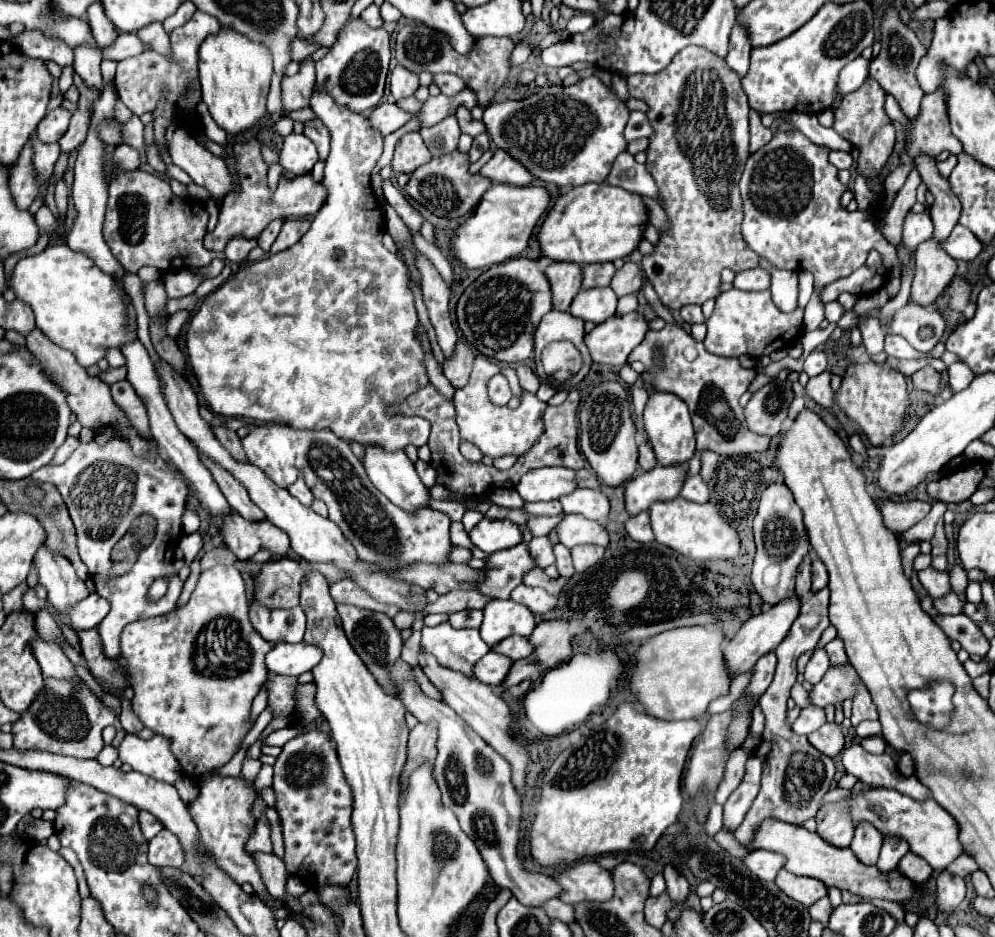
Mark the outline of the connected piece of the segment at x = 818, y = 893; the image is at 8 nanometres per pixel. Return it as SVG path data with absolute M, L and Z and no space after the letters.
M781 869L775 877L775 885L779 889L783 889L783 893L795 901L799 901L805 907L811 907L815 901L819 901L821 897L827 895L827 887L813 879L813 877L799 877L793 875L785 869Z

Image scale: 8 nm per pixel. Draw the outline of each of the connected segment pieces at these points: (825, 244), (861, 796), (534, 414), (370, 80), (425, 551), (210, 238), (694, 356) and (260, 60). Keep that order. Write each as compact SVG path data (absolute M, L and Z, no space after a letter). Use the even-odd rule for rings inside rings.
M783 131L777 133L763 149L751 153L751 157L745 163L743 177L739 181L741 197L743 197L743 239L759 257L765 257L775 267L786 270L811 271L815 275L815 291L811 295L811 301L805 307L803 317L803 329L813 331L819 329L821 321L825 319L825 303L821 299L821 291L825 285L837 281L839 277L845 277L859 269L869 251L877 249L881 253L883 265L893 271L893 275L901 277L899 269L899 257L895 245L887 243L879 229L879 221L865 211L847 211L841 207L841 195L845 187L839 183L837 169L827 161L829 149L823 149L815 143L811 143L803 133L799 131Z
M865 789L861 793L851 793L843 799L849 807L849 815L855 825L861 821L871 823L875 829L881 831L883 837L897 837L909 843L911 853L923 857L933 869L945 869L955 857L961 855L961 843L957 839L957 825L955 819L945 813L933 799L927 801L913 801L911 797L891 791L891 789Z
M477 353L469 383L465 385L465 389L455 391L455 397L453 397L455 409L457 409L457 425L459 425L461 437L471 441L473 445L477 445L481 449L481 453L485 453L485 455L489 455L493 459L509 455L509 453L519 457L537 441L539 433L543 431L541 415L543 415L547 403L539 401L533 393L523 391L521 405L517 409L494 405L487 399L487 381L495 373L499 373L499 365L489 361L481 353Z
M361 17L349 19L329 53L315 63L315 87L323 89L337 105L355 113L371 111L379 105L385 89L385 75L391 59L387 29L369 27Z
M287 423L257 425L243 439L243 449L249 461L263 469L271 481L283 485L283 489L295 483L301 475L311 493L325 501L329 507L329 519L341 527L343 535L353 543L359 559L377 563L383 569L403 567L411 561L447 561L451 549L449 515L431 507L419 507L415 513L409 513L393 505L369 481L361 461L353 455L351 447L343 439L335 437L331 429L293 429Z
M249 141L245 145L235 145L235 157L237 157L237 169L239 169L239 187L235 193L227 195L227 199L221 205L217 227L205 235L205 249L207 251L225 251L227 243L233 237L247 237L257 239L261 231L269 225L269 221L277 217L305 217L315 215L319 211L319 205L323 205L325 189L321 183L315 183L311 175L303 177L281 177L279 187L275 193L267 187L267 165L261 159L261 149L257 141Z
M665 325L661 331L649 331L643 343L633 351L631 359L645 363L645 373L641 377L653 391L673 393L687 403L695 425L695 437L699 437L697 451L689 461L691 475L699 473L699 457L703 451L725 453L731 457L769 449L771 437L751 433L745 425L743 409L739 407L739 397L747 391L751 379L755 377L755 369L741 367L737 359L707 353L703 343L695 341L687 331L683 331L683 327L677 325ZM655 351L663 351L665 359L657 361Z
M221 29L219 35L207 37L199 49L201 99L209 107L215 123L229 135L241 135L257 127L269 115L265 103L271 77L273 65L269 51L243 35L233 33L233 29Z

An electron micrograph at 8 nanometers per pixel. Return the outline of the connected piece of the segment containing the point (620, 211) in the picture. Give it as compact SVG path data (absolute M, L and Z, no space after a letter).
M585 183L555 201L539 229L539 245L543 257L553 261L575 261L581 265L617 261L639 247L647 221L647 207L641 195L609 183Z

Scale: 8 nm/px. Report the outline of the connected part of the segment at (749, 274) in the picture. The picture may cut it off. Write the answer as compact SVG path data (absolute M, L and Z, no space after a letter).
M761 268L750 269L735 275L735 288L741 291L764 291L769 289L771 283L770 273Z

